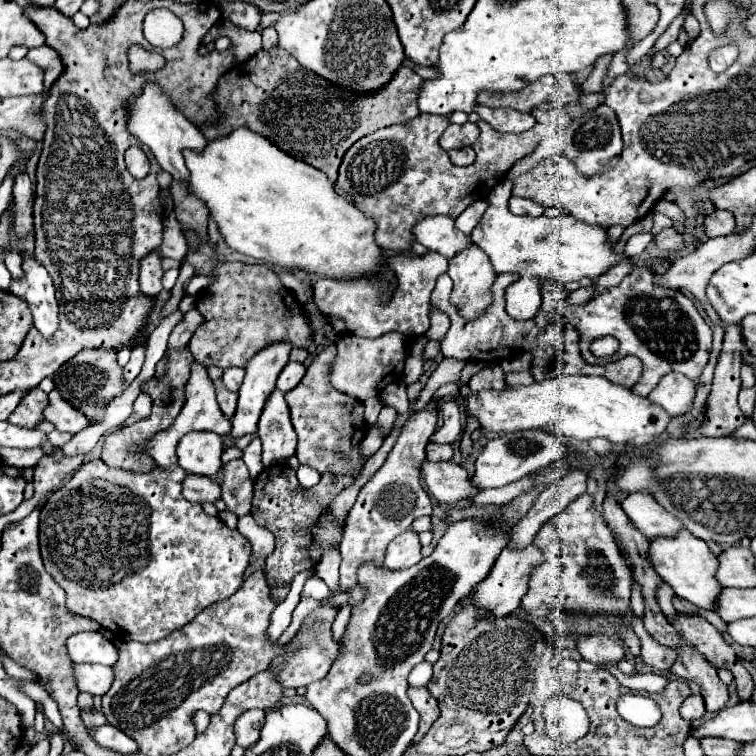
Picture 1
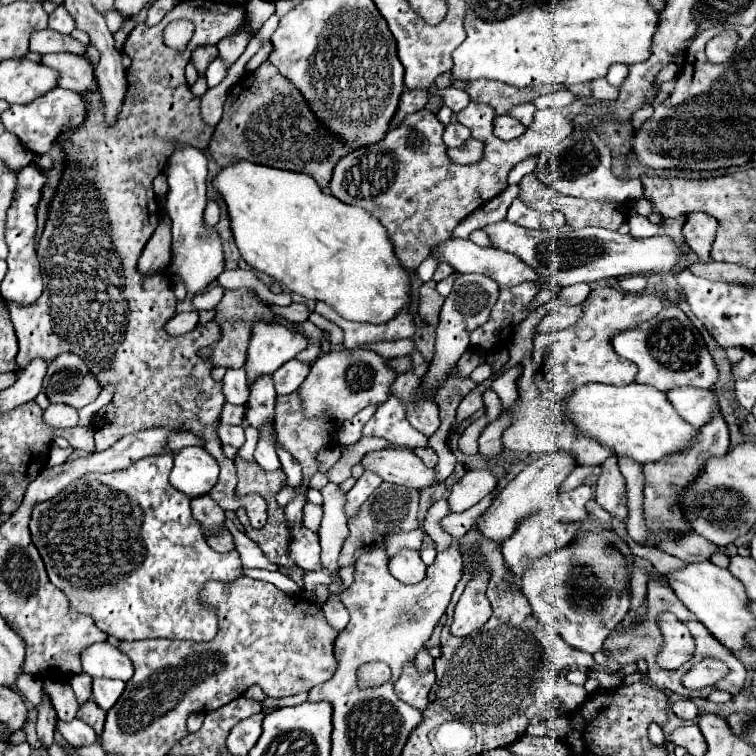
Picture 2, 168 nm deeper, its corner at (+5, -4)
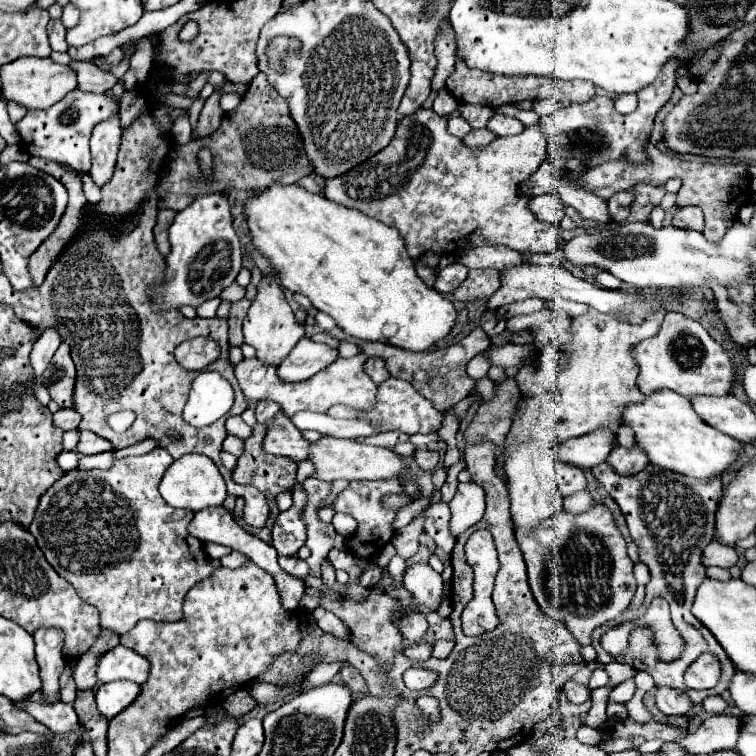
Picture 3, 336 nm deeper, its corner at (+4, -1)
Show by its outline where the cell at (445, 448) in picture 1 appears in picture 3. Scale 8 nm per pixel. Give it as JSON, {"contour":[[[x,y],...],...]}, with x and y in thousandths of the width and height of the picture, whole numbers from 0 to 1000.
{"contour":[[[552,594],[546,607],[552,610],[552,615],[560,623],[575,623],[581,618],[581,599],[578,597],[557,597],[557,594]]]}

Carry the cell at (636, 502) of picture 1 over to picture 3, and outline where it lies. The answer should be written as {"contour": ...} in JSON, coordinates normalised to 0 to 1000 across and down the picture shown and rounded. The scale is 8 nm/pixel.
{"contour":[[[940,716],[933,724],[933,731],[927,737],[930,747],[948,747],[948,750],[959,750],[959,753],[964,753],[967,747],[972,747],[975,739],[978,737],[975,737],[975,731],[972,731],[970,724],[948,718],[948,716]]]}

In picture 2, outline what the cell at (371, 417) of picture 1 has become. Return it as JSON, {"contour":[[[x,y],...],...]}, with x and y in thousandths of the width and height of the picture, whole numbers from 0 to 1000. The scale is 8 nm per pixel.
{"contour":[[[516,524],[516,529],[508,532],[497,542],[497,548],[484,558],[479,577],[500,577],[534,593],[563,590],[563,579],[537,558],[532,532],[521,524]]]}

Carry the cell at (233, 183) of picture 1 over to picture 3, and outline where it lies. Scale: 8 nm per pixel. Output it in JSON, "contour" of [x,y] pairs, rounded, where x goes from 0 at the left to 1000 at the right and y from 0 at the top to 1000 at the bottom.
{"contour":[[[369,239],[335,255],[324,266],[321,282],[327,287],[335,327],[356,343],[372,377],[388,388],[406,390],[414,406],[438,417],[459,443],[483,451],[507,451],[541,464],[565,464],[597,438],[604,419],[599,401],[575,382],[567,382],[552,366],[549,348],[541,343],[533,316],[520,300],[512,300],[472,276],[435,266],[427,258],[409,255],[393,242],[374,245]]]}

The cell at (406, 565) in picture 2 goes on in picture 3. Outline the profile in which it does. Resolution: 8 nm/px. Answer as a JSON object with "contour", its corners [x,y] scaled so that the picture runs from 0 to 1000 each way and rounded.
{"contour":[[[549,745],[536,753],[533,774],[562,800],[565,806],[575,808],[583,798],[583,779],[586,766],[578,755],[573,755],[565,745]]]}

